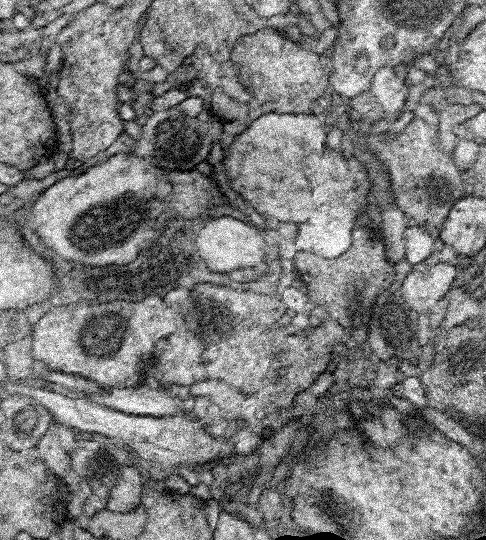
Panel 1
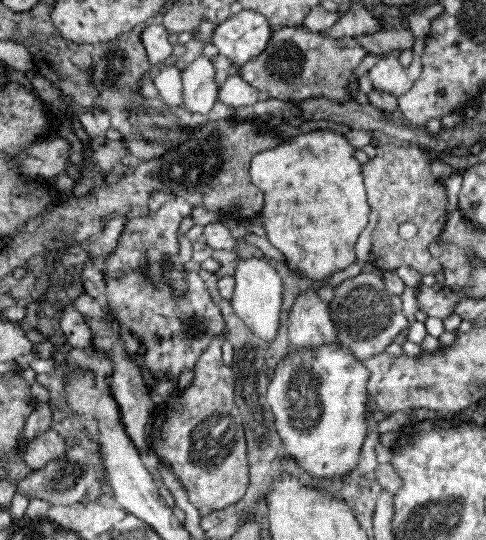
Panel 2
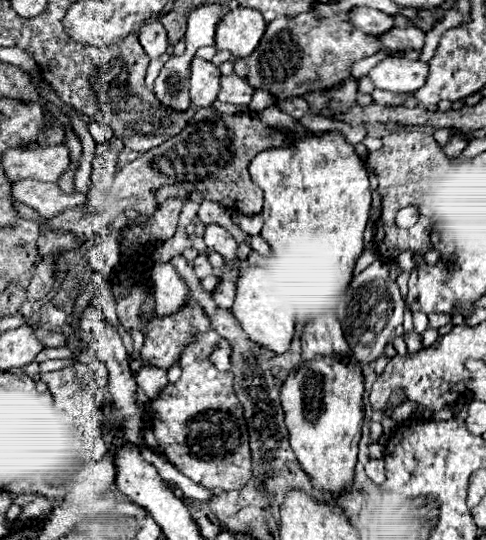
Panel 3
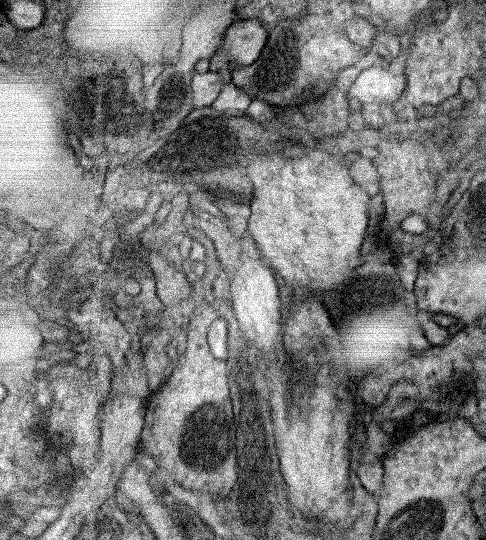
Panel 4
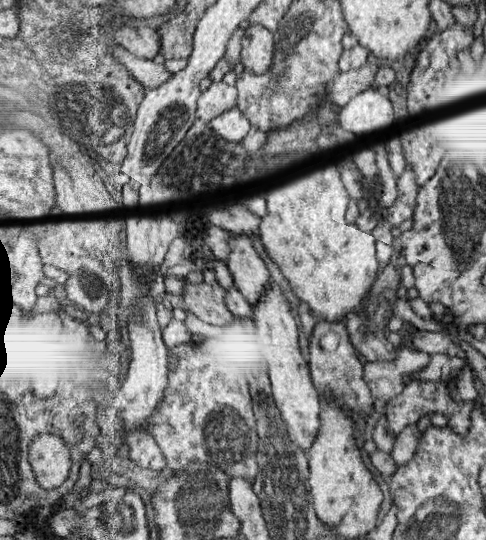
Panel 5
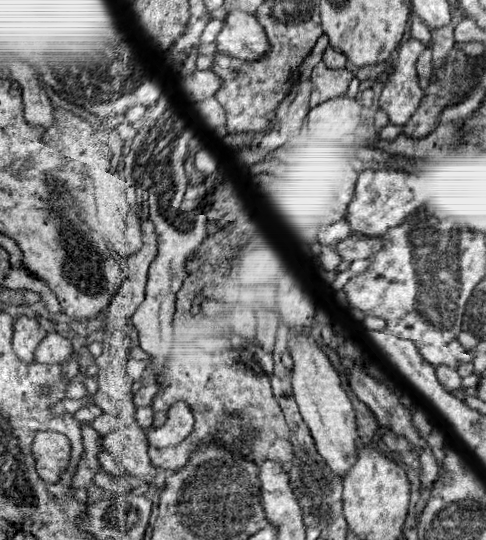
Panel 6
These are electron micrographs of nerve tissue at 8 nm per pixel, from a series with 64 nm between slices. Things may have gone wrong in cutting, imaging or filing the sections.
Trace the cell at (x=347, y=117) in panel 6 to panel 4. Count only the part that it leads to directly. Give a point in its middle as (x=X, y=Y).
(x=374, y=84)

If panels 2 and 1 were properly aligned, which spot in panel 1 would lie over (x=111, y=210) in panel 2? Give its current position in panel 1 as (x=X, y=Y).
(x=335, y=387)

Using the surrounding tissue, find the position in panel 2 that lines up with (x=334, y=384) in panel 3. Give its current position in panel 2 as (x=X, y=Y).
(x=327, y=385)

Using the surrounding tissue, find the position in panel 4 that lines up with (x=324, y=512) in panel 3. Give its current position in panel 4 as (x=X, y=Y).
(x=314, y=529)

